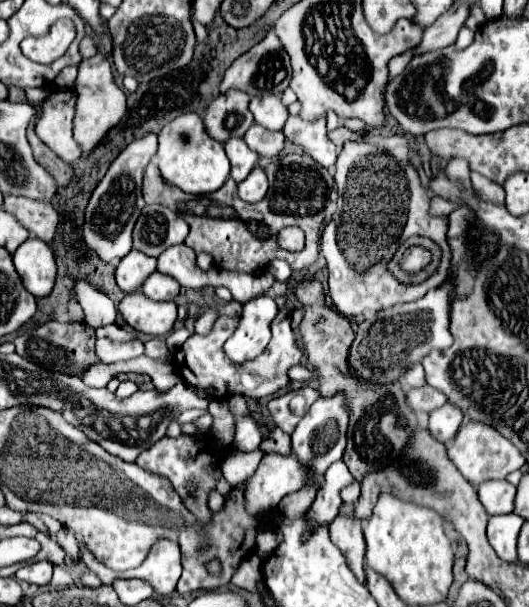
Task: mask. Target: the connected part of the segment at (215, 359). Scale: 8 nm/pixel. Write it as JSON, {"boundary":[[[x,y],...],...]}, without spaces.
{"boundary":[[[282,307],[276,315],[276,319],[272,321],[272,339],[266,347],[266,351],[252,359],[246,361],[242,365],[234,365],[226,359],[222,345],[224,341],[232,335],[234,327],[236,327],[238,319],[230,319],[230,317],[218,317],[212,331],[208,335],[192,335],[184,345],[182,345],[182,353],[184,353],[184,366],[178,369],[180,377],[188,383],[192,383],[194,387],[200,387],[208,393],[210,399],[228,399],[234,395],[246,395],[246,397],[254,397],[254,399],[262,399],[262,397],[270,397],[274,395],[278,389],[286,387],[290,383],[288,377],[288,369],[298,365],[302,359],[302,349],[296,345],[296,337],[292,331],[292,317],[290,317],[290,309]]]}

